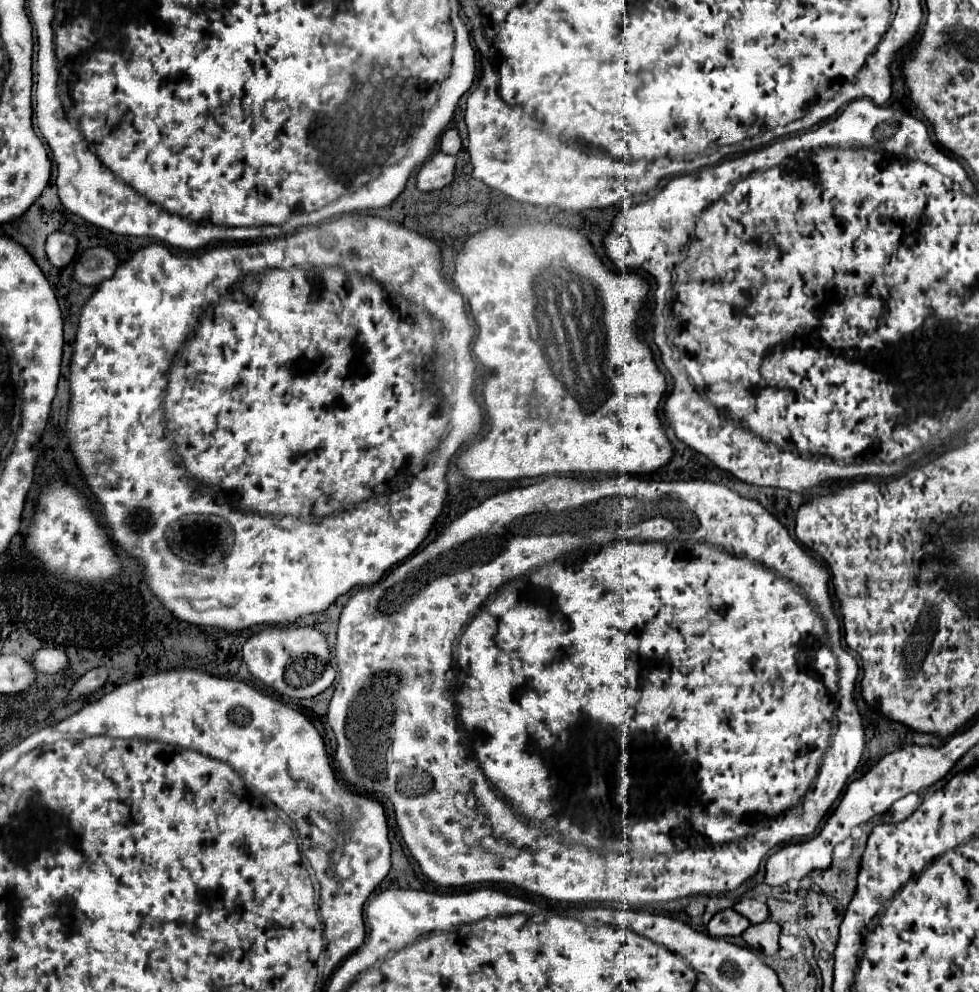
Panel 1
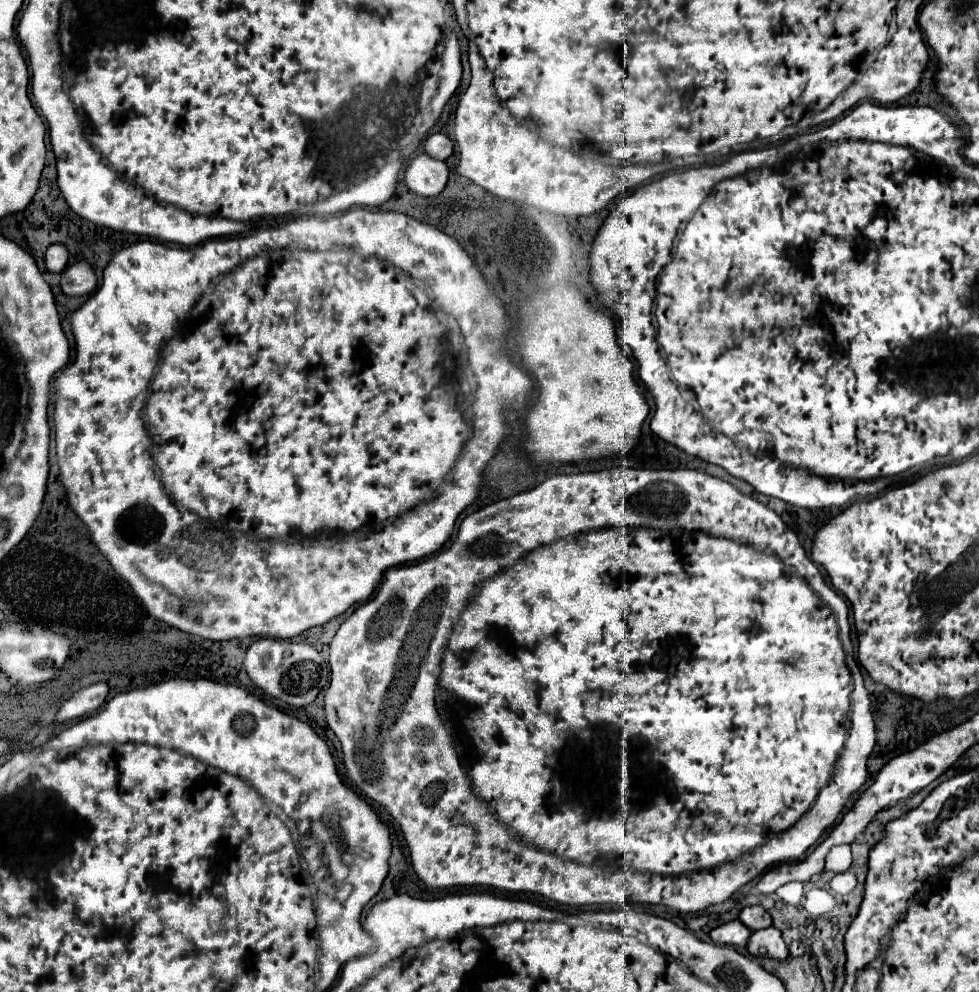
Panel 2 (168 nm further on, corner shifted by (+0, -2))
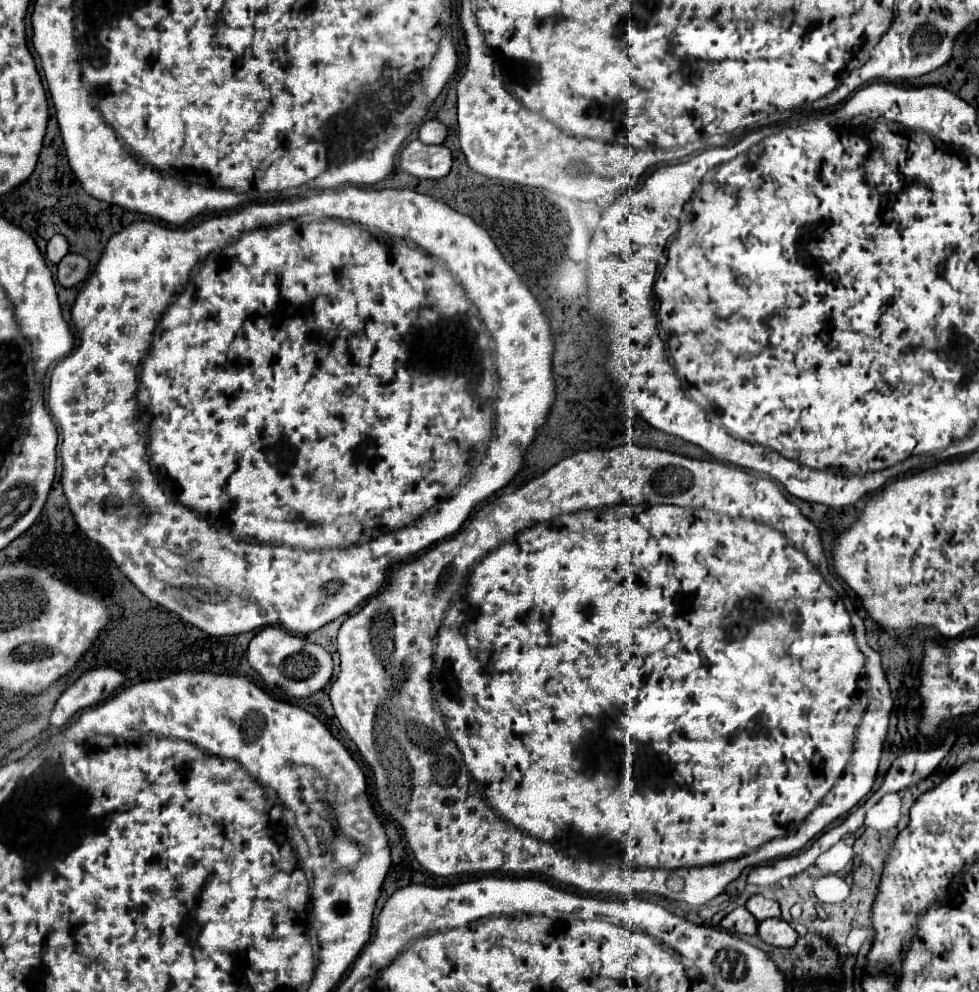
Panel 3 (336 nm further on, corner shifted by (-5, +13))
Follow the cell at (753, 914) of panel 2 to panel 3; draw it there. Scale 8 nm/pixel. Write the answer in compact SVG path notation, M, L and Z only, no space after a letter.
M753 895L749 901L747 901L747 911L751 915L755 915L757 921L763 921L763 919L769 919L769 917L779 917L781 911L779 911L779 903L775 899L769 899L765 895Z

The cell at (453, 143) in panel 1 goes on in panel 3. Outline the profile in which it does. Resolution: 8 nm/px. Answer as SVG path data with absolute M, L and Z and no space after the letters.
M437 119L423 123L419 129L419 141L427 143L427 145L431 145L431 143L439 145L445 141L445 137L447 137L447 125L443 125Z

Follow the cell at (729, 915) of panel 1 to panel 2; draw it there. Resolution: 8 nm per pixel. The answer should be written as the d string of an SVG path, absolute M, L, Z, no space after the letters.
M732 920L728 924L722 924L710 932L712 942L716 944L730 944L730 946L746 946L752 930L746 928L740 920Z

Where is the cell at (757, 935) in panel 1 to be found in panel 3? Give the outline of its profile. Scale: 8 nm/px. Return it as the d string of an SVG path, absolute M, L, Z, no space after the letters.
M765 919L759 923L759 937L775 947L793 947L797 941L795 929L783 919Z

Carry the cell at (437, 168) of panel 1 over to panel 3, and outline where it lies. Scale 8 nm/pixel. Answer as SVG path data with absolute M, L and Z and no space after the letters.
M415 139L401 151L401 169L419 179L441 179L451 171L451 151L445 145L425 145Z

